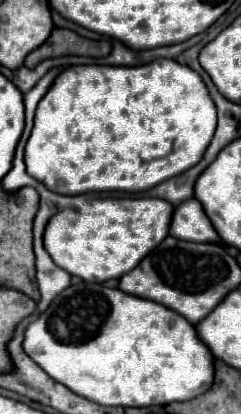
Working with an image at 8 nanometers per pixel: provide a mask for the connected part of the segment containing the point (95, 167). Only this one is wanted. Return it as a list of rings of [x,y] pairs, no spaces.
[[[156,59],[138,67],[74,65],[64,69],[40,99],[24,161],[28,173],[62,195],[86,191],[146,191],[196,165],[216,125],[214,101],[196,71],[174,59]]]

